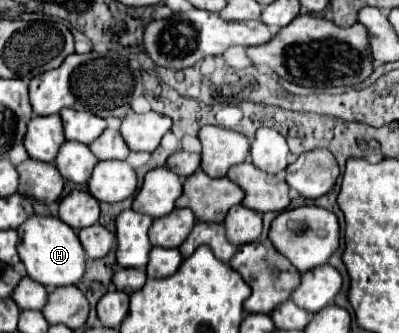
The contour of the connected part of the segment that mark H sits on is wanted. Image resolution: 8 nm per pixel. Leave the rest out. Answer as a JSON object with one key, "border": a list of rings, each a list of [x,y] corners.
{"border":[[[34,214],[18,228],[18,234],[20,234],[18,254],[32,280],[44,284],[50,292],[58,286],[70,286],[82,280],[86,272],[86,252],[78,240],[78,234],[60,218]]]}

